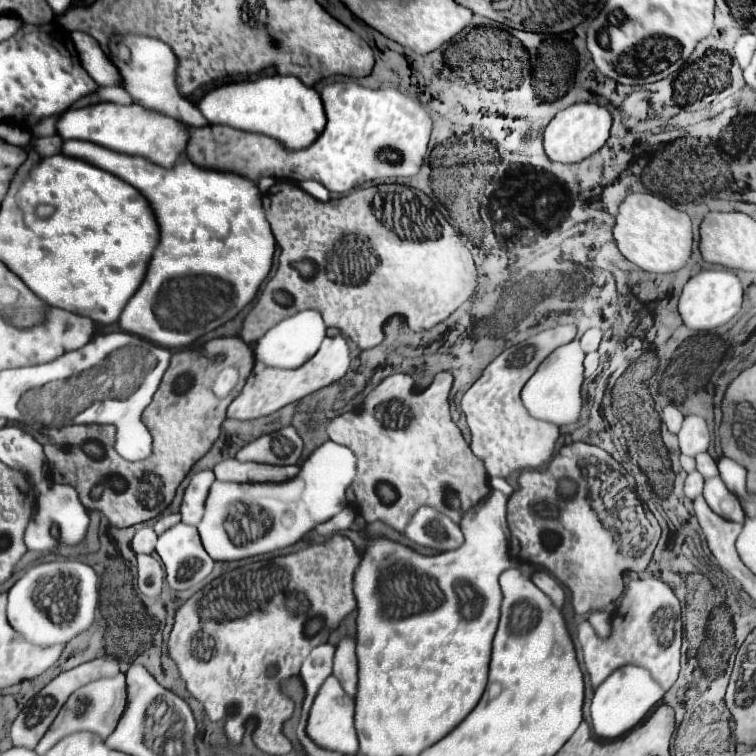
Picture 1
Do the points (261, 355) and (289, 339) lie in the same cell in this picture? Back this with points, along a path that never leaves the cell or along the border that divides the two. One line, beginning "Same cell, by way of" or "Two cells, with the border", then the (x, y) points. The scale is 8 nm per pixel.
Same cell, by way of (275, 341)

